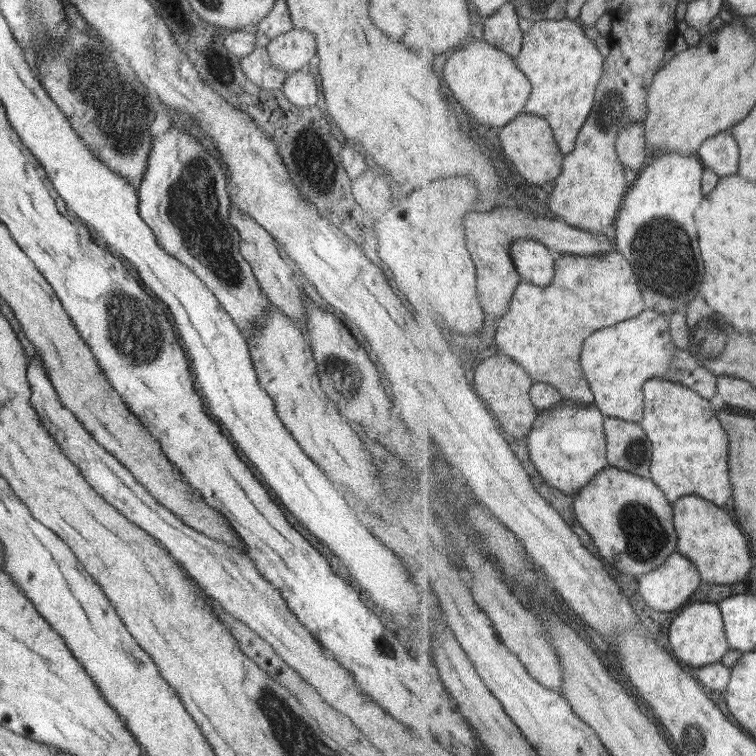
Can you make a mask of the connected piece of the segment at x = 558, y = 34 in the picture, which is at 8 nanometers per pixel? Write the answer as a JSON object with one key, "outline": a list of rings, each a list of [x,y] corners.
{"outline":[[[572,17],[564,20],[536,21],[532,29],[527,32],[525,39],[526,44],[522,54],[516,59],[520,68],[528,74],[535,85],[527,110],[547,118],[555,128],[562,150],[570,155],[578,148],[579,136],[584,125],[589,122],[589,117],[595,114],[600,83],[606,76],[608,57],[602,54],[602,50],[596,46],[596,42],[586,34],[582,24],[576,22],[576,19]]]}

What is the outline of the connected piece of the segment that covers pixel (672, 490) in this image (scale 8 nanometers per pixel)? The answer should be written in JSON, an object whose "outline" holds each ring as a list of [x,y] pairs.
{"outline":[[[654,378],[646,383],[646,418],[641,422],[654,442],[654,480],[670,494],[670,500],[680,501],[688,494],[700,494],[708,500],[714,500],[720,506],[730,504],[734,498],[734,484],[730,478],[730,432],[718,416],[722,405],[720,400],[706,398],[691,386],[673,380]]]}

